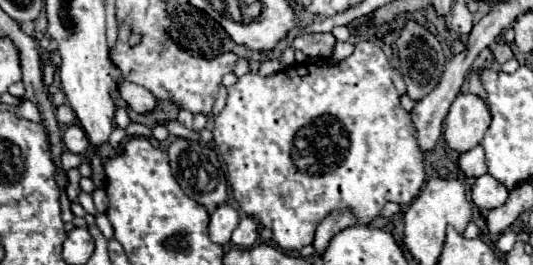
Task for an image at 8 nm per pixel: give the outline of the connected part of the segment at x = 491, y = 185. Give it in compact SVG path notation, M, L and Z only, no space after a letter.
M491 174L479 176L471 190L471 200L479 208L487 208L487 210L503 206L507 198L509 198L509 190L505 190L505 186L501 186Z

